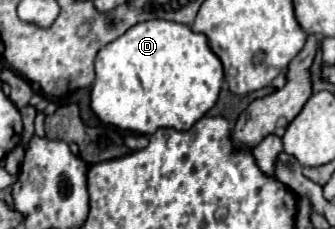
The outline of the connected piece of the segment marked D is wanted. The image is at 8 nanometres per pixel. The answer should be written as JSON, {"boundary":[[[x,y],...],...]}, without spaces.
{"boundary":[[[148,20],[104,46],[96,56],[90,106],[104,124],[144,136],[160,128],[190,130],[216,104],[224,72],[204,34],[170,20]]]}

